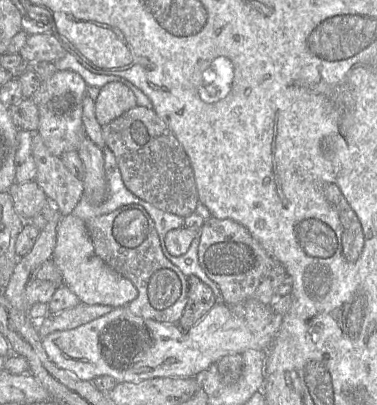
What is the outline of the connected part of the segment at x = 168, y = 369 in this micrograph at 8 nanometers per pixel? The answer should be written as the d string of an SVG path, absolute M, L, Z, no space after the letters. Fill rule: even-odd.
M217 302L206 316L199 321L197 324L189 328L188 330L183 330L178 324L169 324L158 322L153 319L145 319L132 314L127 306L116 307L111 310L108 314L101 316L91 322L78 326L70 330L55 331L41 338L42 346L48 356L48 358L59 368L64 369L71 374L75 375L78 379L83 381L92 381L94 378L102 375L108 375L113 377L117 383L121 382L132 382L139 383L146 379L156 378L156 377L196 377L199 374L207 370L212 364L216 364L218 360L222 357L230 354L243 354L246 350L255 349L267 352L270 348L275 335L273 332L273 322L270 324L270 331L268 333L251 333L247 328L245 323L234 316L230 311L228 305L223 302Z

